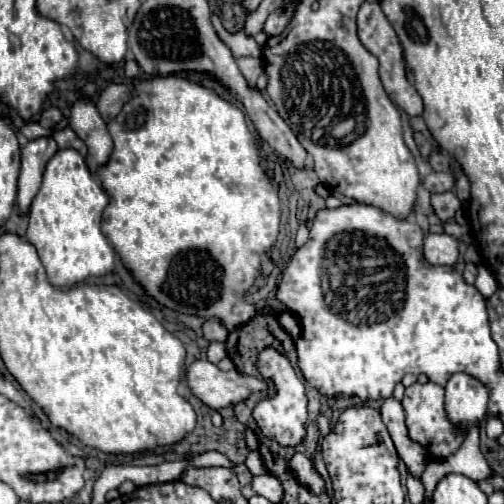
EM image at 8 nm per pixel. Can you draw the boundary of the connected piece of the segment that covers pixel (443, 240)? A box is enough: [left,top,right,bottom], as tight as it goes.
[423,233,459,265]

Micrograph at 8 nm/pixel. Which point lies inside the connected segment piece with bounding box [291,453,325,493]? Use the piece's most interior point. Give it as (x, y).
(302, 466)

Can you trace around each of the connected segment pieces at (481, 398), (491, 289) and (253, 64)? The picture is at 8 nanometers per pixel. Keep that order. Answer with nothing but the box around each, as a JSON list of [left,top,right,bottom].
[[445,373,487,427],[475,265,499,297],[237,57,263,85]]

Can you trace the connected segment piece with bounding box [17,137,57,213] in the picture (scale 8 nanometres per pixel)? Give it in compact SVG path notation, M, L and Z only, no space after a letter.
M53 137L31 139L23 145L19 191L17 191L17 205L23 213L29 211L29 205L39 191L45 163L55 155L55 151L57 151L57 143L53 141Z

